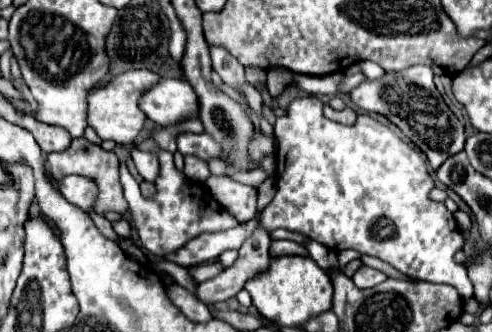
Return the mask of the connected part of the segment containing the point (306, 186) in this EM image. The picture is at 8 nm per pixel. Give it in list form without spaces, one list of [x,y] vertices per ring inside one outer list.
[[[318,96],[294,98],[288,104],[286,114],[276,118],[276,196],[258,216],[224,232],[200,234],[184,244],[184,248],[168,256],[168,260],[180,266],[200,264],[204,260],[218,258],[228,248],[238,250],[256,228],[264,228],[268,232],[276,228],[286,228],[292,232],[300,232],[328,248],[352,248],[360,254],[376,256],[410,278],[444,282],[454,286],[464,300],[472,298],[472,282],[466,274],[466,268],[454,262],[454,252],[464,246],[464,238],[452,212],[444,206],[444,202],[430,200],[430,192],[436,184],[428,172],[422,154],[408,146],[402,138],[398,138],[394,130],[390,130],[386,124],[372,118],[370,114],[360,114],[356,122],[348,126],[328,120],[322,108],[324,104]]]

